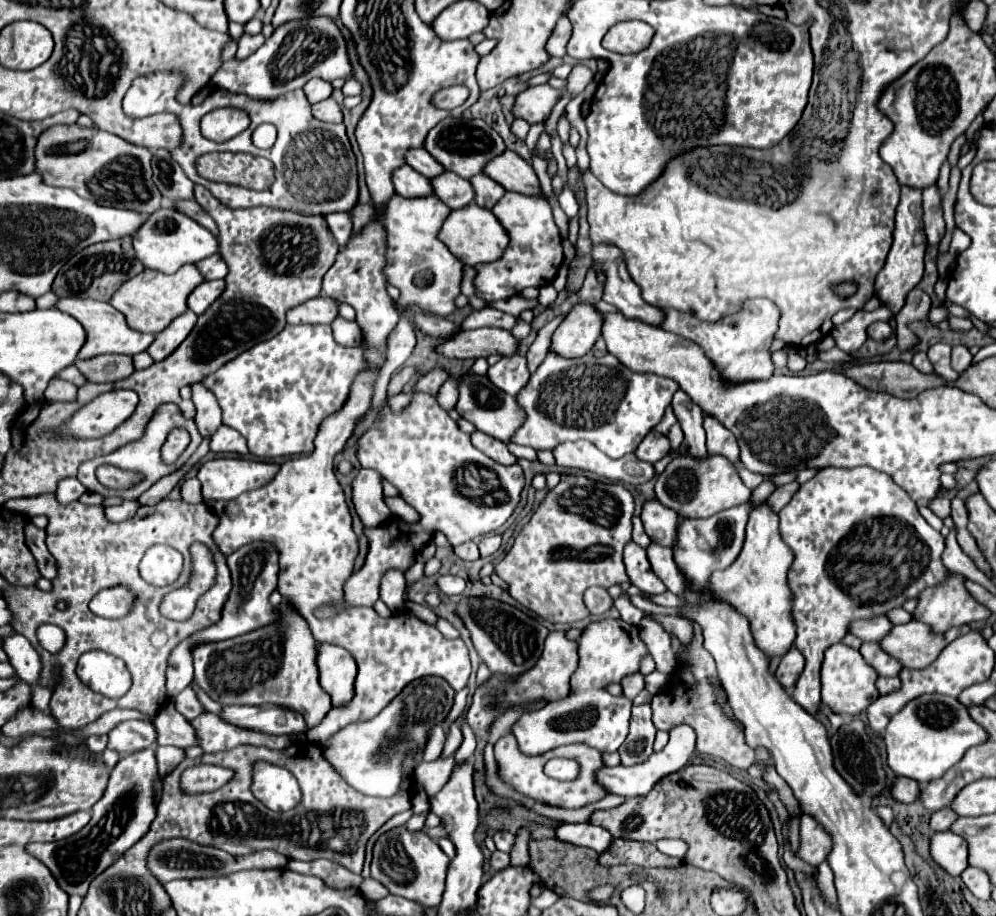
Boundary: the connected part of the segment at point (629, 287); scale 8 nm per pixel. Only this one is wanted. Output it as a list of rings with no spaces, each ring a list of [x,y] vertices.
[[[595,244],[591,258],[593,258],[593,270],[606,275],[602,300],[617,306],[625,318],[637,318],[641,322],[661,326],[663,312],[655,306],[649,306],[641,298],[641,290],[629,278],[623,254],[617,246]]]

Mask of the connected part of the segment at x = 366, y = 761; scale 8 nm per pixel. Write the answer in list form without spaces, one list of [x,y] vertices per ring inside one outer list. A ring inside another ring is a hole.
[[[421,678],[411,682],[391,704],[387,704],[373,720],[347,724],[329,738],[325,748],[327,762],[343,776],[343,780],[365,796],[395,796],[405,776],[403,758],[421,754],[427,746],[429,732],[445,720],[453,706],[453,688],[443,678]]]

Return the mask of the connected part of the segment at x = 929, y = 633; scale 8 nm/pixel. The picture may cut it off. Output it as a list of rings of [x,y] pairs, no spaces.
[[[911,620],[907,624],[895,626],[891,634],[881,640],[881,646],[885,646],[885,650],[889,650],[889,654],[895,658],[901,658],[901,664],[905,668],[927,668],[937,660],[949,642],[967,630],[969,626],[955,626],[945,634],[937,634],[931,630],[931,626]]]

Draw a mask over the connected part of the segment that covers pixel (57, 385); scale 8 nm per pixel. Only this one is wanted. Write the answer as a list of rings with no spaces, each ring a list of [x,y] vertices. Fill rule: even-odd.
[[[53,378],[53,382],[45,390],[47,402],[73,402],[75,398],[77,398],[77,386],[59,378]]]

